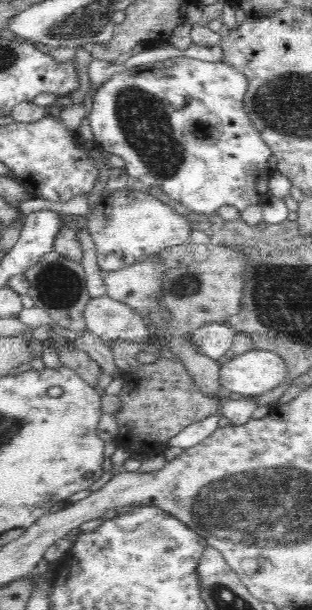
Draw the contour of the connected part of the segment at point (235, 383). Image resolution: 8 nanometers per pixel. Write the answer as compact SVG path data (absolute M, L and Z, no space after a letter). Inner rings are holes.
M251 350L233 357L220 365L219 379L225 393L241 393L244 397L258 396L277 387L287 379L287 366L283 358L267 350Z

